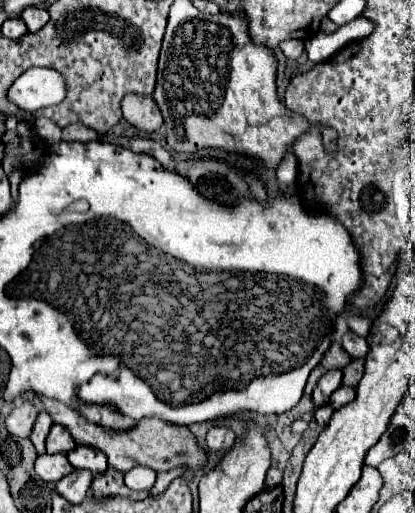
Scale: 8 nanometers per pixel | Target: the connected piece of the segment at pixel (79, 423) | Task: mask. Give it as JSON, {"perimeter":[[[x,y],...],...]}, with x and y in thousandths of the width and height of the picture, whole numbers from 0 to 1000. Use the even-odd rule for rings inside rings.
{"perimeter":[[[99,776],[99,784],[108,788],[113,807],[137,827],[152,827],[176,846],[186,865],[205,865],[205,869],[224,869],[224,873],[243,877],[258,889],[263,908],[282,912],[292,920],[311,920],[325,908],[354,908],[373,920],[398,920],[398,916],[412,916],[427,908],[446,908],[451,916],[480,916],[499,904],[499,881],[475,865],[470,850],[455,842],[451,830],[417,830],[383,815],[349,815],[349,819],[330,823],[330,830],[320,838],[277,842],[277,838],[234,830],[234,827],[219,827],[214,819],[190,811],[186,799],[176,799],[161,788],[147,788],[142,780]]]}

